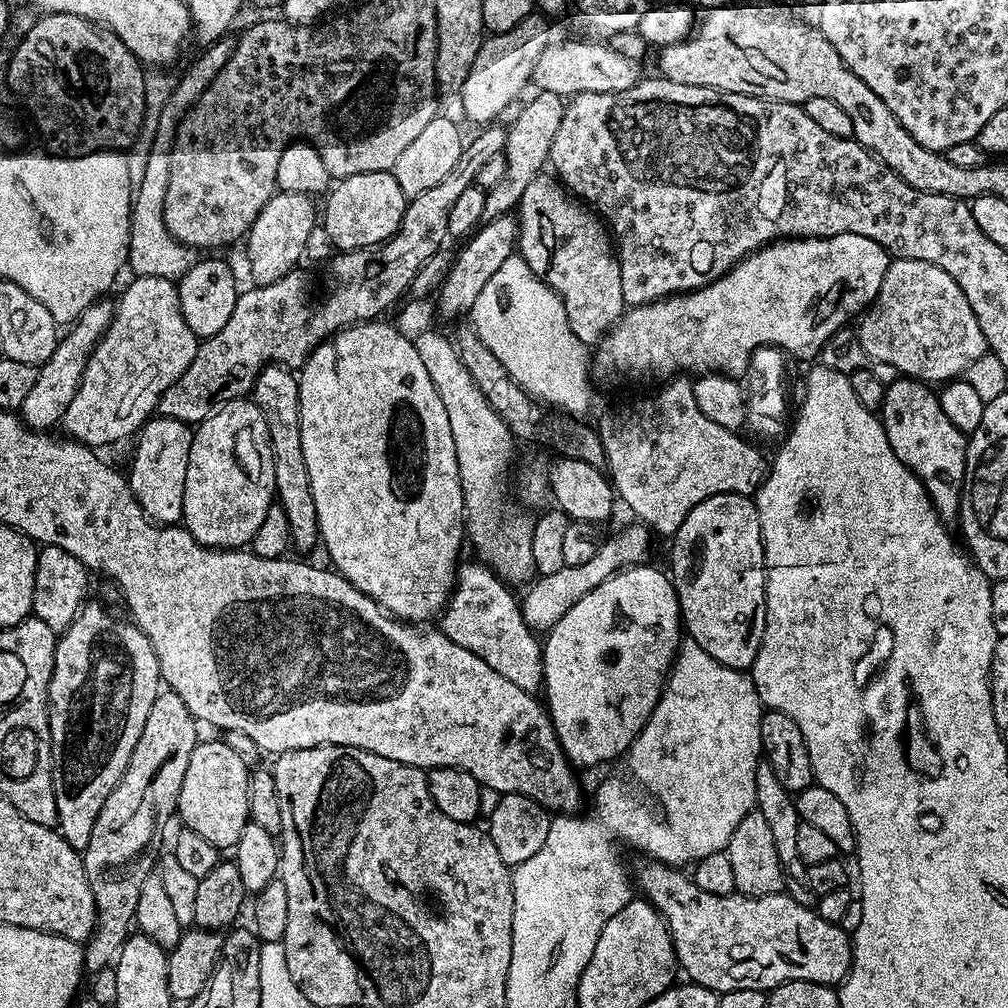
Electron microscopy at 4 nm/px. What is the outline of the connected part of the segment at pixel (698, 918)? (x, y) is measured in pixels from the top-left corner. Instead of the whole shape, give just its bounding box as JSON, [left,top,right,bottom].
[630,858,852,994]

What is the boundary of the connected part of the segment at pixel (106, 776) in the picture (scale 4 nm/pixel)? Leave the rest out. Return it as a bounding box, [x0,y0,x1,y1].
[48,603,162,850]

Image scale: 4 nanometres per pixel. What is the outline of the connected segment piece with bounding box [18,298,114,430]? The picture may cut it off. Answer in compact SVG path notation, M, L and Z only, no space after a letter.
M101 298L91 304L85 312L76 319L76 323L67 329L68 332L59 337L54 354L46 363L39 365L38 375L30 394L26 394L26 402L18 409L18 415L25 425L37 430L52 430L59 425L66 414L66 406L74 398L78 386L82 382L82 374L86 370L86 362L96 348L96 344L104 337L114 315L113 301Z

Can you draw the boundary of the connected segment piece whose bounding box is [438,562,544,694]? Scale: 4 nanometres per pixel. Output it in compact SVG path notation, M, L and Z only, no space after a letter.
M487 564L459 565L456 582L448 605L438 620L439 631L450 642L458 642L462 650L478 654L490 670L498 670L502 678L514 682L518 690L539 693L544 686L544 653L537 633L522 618L520 600L511 592L509 585L501 580Z

